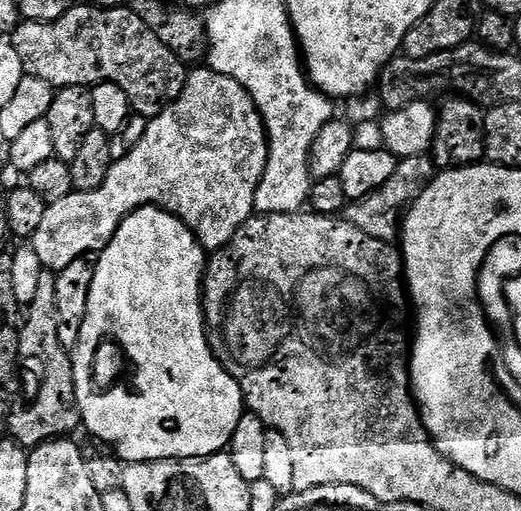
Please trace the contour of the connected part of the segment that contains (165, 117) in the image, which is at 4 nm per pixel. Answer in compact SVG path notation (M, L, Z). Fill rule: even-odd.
M206 65L196 66L188 74L187 83L183 87L183 92L175 98L175 102L148 122L147 128L145 129L145 137L141 137L141 141L137 141L137 145L131 150L129 157L116 159L112 162L109 173L100 187L92 191L74 190L69 197L61 197L61 201L47 205L45 218L41 220L41 226L37 228L37 233L33 240L37 257L42 261L46 270L57 273L61 269L65 269L65 265L69 265L69 261L77 261L78 259L90 256L92 254L90 251L95 251L94 253L102 252L103 248L107 246L107 242L117 233L119 224L132 211L137 211L140 207L146 207L148 205L161 207L164 211L169 211L172 215L179 218L194 233L196 239L199 240L199 244L208 252L214 253L220 251L235 236L237 229L241 229L241 225L245 225L245 221L256 214L255 194L257 193L257 185L265 173L267 149L267 129L263 126L263 119L259 116L259 110L253 101L253 97L249 97L247 90L237 81L233 81L233 77L225 77L221 73L211 70Z

